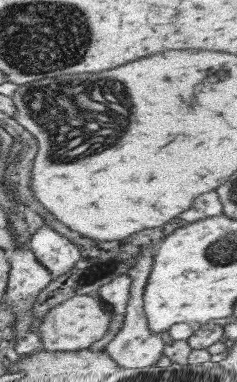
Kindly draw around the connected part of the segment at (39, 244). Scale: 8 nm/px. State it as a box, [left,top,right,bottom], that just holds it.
[28,223,79,280]

